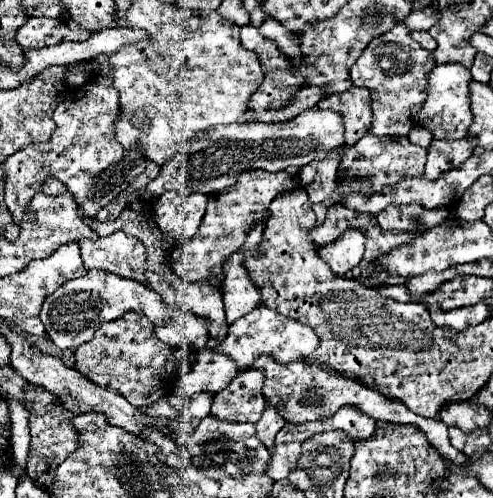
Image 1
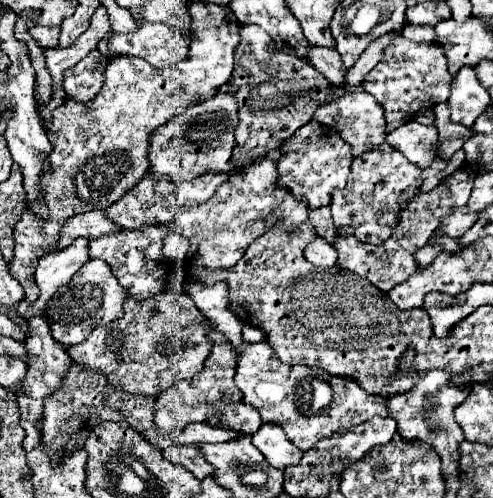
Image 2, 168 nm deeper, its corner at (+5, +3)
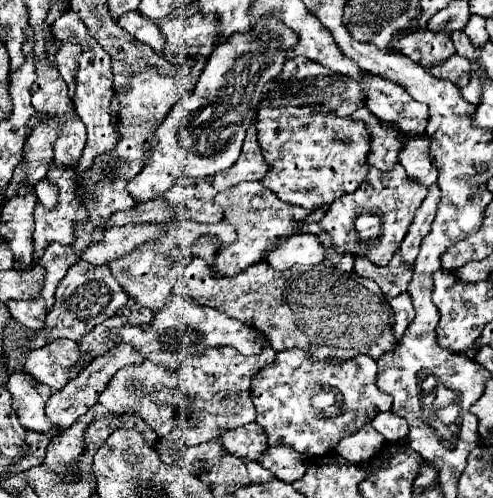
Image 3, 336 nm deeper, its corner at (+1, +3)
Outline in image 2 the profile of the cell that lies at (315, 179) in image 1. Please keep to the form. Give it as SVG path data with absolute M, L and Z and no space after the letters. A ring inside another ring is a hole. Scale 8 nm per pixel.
M310 120L284 142L284 158L276 162L280 186L288 188L290 194L296 194L296 198L306 202L308 208L328 206L332 200L332 190L346 186L352 158L354 156L348 142L344 142L336 130L328 130L328 126L320 126L320 122ZM304 142L308 142L308 146L304 146Z

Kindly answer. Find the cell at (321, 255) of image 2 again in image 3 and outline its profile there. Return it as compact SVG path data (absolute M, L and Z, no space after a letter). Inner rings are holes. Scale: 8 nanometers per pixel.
M296 234L296 238L286 240L280 244L276 250L268 252L264 260L276 268L276 270L286 270L294 264L320 264L326 260L326 246L320 242L316 234Z

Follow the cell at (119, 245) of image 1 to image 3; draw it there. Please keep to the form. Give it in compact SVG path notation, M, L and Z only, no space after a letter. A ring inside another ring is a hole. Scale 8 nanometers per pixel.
M176 220L176 224L168 226L168 232L160 234L158 238L154 238L150 242L136 246L130 254L126 254L122 258L110 260L108 268L112 270L112 274L116 276L116 280L120 282L120 286L124 288L124 292L130 298L134 298L144 308L160 310L168 302L168 296L170 296L176 280L180 278L180 274L184 274L186 264L192 260L190 244L200 234L216 234L220 240L220 248L226 246L228 242L232 242L232 238L236 238L236 232L232 230L232 226L228 226L224 222L200 224L200 222L192 222L192 220Z

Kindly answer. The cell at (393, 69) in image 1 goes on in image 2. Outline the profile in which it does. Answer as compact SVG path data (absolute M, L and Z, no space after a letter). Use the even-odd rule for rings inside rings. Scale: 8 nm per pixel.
M400 34L384 50L382 62L366 74L362 88L382 104L386 114L386 132L390 132L404 122L414 120L416 112L420 112L422 108L446 102L450 94L450 82L452 76L446 70L446 56L440 44L412 42Z

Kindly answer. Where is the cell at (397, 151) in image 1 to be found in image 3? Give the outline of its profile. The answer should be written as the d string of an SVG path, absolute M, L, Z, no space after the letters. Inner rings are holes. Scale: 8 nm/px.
M396 164L392 170L386 170L386 172L368 166L366 180L352 194L344 194L344 198L338 198L336 202L332 202L326 216L320 220L320 226L322 226L322 230L332 234L332 242L334 242L336 252L352 254L352 256L364 254L372 262L384 264L384 262L390 262L392 254L400 248L400 242L404 240L404 234L408 232L408 226L414 218L414 212L420 206L420 202L426 198L426 194L428 194L428 188L424 184L412 180L400 164ZM360 214L380 216L382 234L376 240L366 242L366 240L360 240L356 236L354 220Z

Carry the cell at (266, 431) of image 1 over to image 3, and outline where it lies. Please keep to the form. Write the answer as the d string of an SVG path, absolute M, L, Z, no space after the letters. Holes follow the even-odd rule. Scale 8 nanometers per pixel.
M270 446L260 456L264 468L268 468L276 478L284 482L294 482L302 478L306 468L313 463L313 459L305 454L296 454L292 446Z

